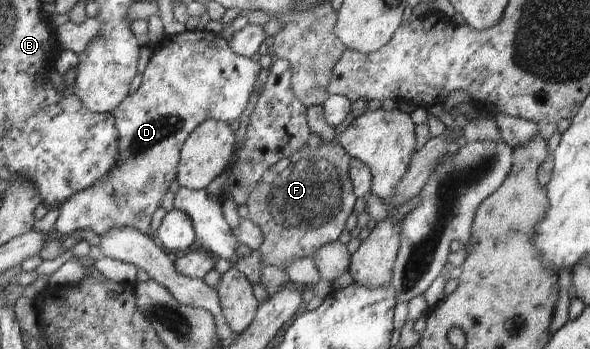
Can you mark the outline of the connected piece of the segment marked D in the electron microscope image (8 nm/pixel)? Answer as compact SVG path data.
M200 27L165 36L156 43L143 72L141 86L132 94L128 94L112 111L119 135L117 164L102 181L87 190L76 192L58 207L60 214L54 225L56 231L64 238L81 229L92 229L94 233L104 236L112 228L129 227L148 236L152 214L160 207L163 195L176 178L180 150L186 138L207 119L220 120L228 125L239 119L248 105L248 98L253 92L260 70L259 62L234 53L220 34Z

